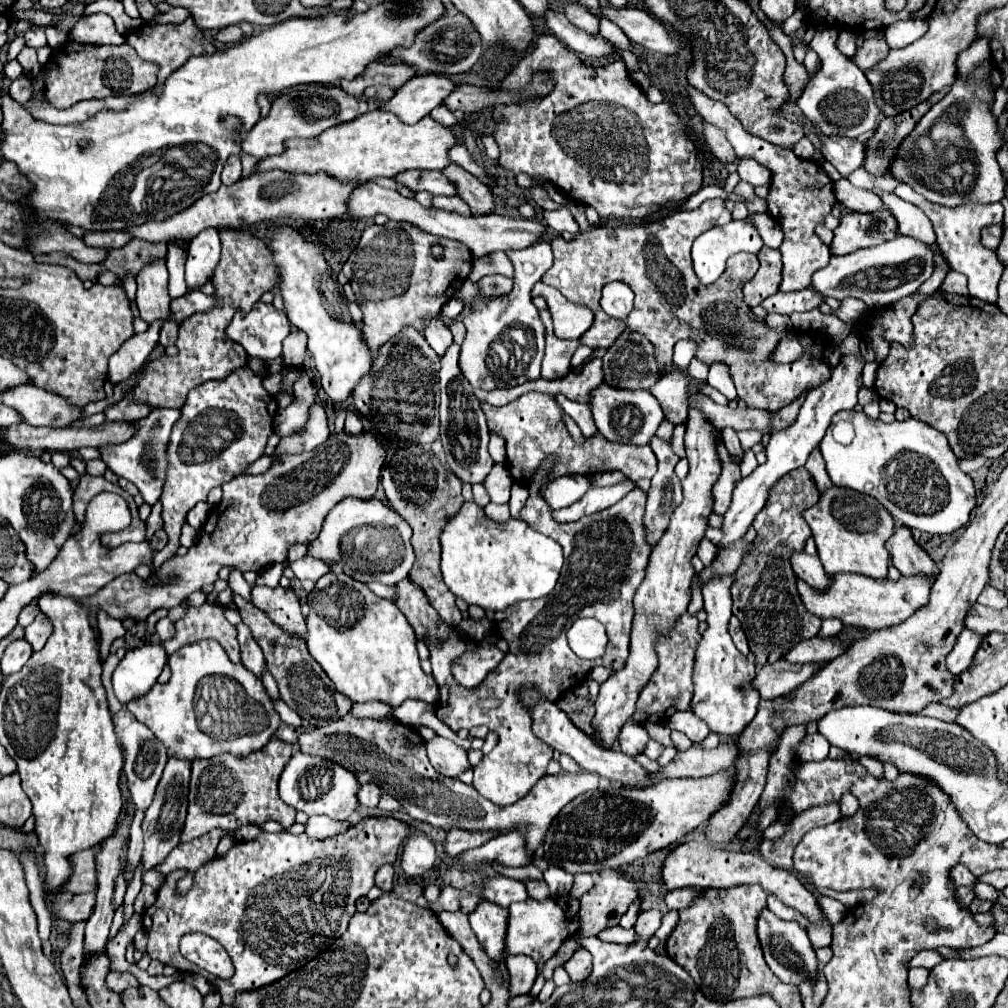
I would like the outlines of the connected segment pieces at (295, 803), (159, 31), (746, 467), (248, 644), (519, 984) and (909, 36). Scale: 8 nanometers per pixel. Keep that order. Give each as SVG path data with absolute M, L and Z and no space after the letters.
M296 751L280 777L280 799L292 805L296 811L304 811L308 817L328 815L334 821L346 821L358 807L358 799L356 799L358 787L360 787L358 777L346 767L330 759Z
M186 19L182 21L180 25L154 25L154 27L148 27L148 25L142 25L140 29L132 31L130 35L126 35L126 43L132 45L136 49L136 53L146 59L146 61L152 61L160 67L160 73L158 73L158 83L154 89L162 87L162 83L166 81L166 77L176 71L178 67L182 67L188 57L194 57L194 55L208 55L208 53L214 53L216 47L204 39L202 31L194 25L194 19Z
M748 451L748 453L742 457L742 461L740 461L740 473L742 473L742 479L744 479L746 475L750 475L756 467L758 467L756 457L754 457L752 451Z
M238 625L238 643L240 643L242 665L250 673L254 673L258 679L262 679L262 675L266 673L266 661L264 661L262 649L254 641L254 637L252 637L252 633L250 633L250 629L246 625Z
M518 955L506 957L506 967L508 967L508 975L510 975L510 995L528 995L530 987L534 985L536 979L536 963L526 957L526 955Z
M906 19L906 21L896 21L890 27L886 27L886 43L890 47L902 49L916 39L920 39L928 31L926 19Z

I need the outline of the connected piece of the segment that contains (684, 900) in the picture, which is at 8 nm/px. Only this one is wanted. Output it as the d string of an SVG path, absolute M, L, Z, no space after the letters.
M684 887L684 889L674 889L674 891L668 891L666 895L666 907L668 909L684 909L688 905L692 905L692 901L700 895L700 891L696 889L690 889L690 887Z

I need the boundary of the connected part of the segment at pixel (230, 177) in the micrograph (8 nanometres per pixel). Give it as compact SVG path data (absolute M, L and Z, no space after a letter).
M232 155L222 171L222 185L234 185L242 177L242 167L240 167L240 155Z

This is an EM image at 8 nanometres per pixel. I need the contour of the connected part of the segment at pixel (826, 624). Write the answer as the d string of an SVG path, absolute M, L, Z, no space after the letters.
M824 619L822 621L822 629L820 629L818 635L830 637L830 635L836 635L838 631L842 631L842 629L844 629L844 625L842 625L840 619Z

